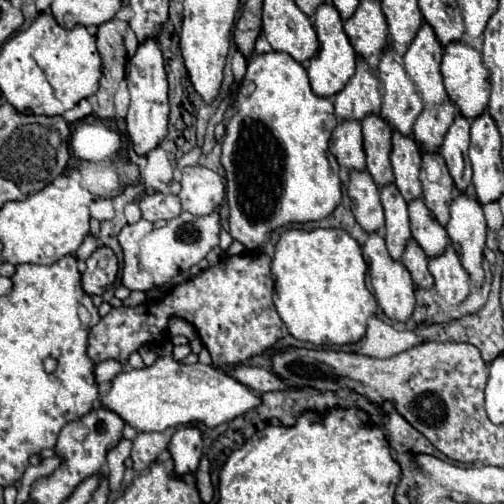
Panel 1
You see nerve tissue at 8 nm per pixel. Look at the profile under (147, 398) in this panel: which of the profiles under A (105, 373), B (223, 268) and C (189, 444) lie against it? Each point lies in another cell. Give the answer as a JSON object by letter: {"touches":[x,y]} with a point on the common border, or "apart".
{"A":{"touches":[116,374]},"B":{"touches":[217,367]},"C":{"touches":[186,424]}}

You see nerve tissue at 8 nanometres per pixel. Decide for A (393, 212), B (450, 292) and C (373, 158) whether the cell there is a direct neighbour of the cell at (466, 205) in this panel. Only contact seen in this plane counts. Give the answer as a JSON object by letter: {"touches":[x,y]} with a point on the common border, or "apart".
{"A":"apart","B":{"touches":[461,263]},"C":"apart"}

